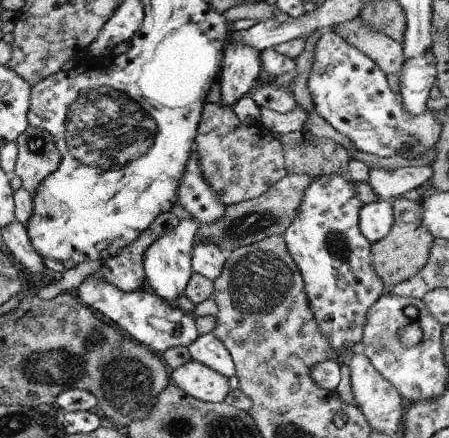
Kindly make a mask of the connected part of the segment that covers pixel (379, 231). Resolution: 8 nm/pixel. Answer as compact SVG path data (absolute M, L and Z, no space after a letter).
M376 199L363 204L358 213L358 230L371 244L384 238L394 222L394 213L390 201Z

